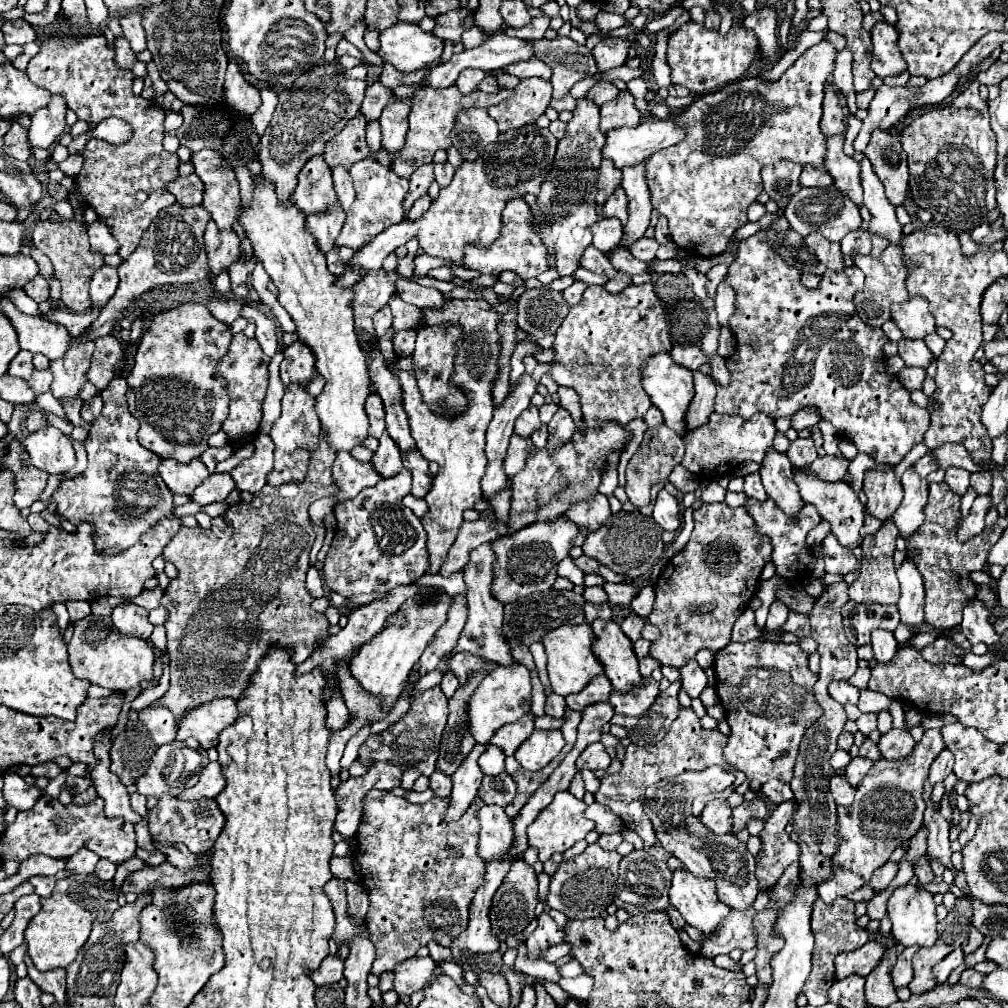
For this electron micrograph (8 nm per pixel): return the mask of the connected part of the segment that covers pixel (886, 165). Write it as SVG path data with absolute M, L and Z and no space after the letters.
M876 129L872 131L864 155L870 159L872 169L886 187L888 201L894 207L902 205L908 195L908 163L900 137L896 133Z

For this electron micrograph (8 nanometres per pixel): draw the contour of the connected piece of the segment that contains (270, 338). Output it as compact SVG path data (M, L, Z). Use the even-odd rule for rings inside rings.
M246 305L240 315L256 323L256 339L258 339L262 351L264 351L268 357L274 357L274 353L278 351L278 337L276 337L276 331L278 331L278 329L276 329L274 319L270 319L270 317L266 317L264 313L252 309L250 305Z

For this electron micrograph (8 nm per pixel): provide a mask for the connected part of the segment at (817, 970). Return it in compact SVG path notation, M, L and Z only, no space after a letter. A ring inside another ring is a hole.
M838 897L834 903L826 905L824 901L814 903L812 911L812 933L816 937L814 943L814 955L812 955L812 971L808 981L804 983L802 993L808 999L808 1005L824 1005L828 1003L828 989L834 983L834 957L846 949L858 949L868 941L868 933L856 925L856 915L854 915L854 903Z

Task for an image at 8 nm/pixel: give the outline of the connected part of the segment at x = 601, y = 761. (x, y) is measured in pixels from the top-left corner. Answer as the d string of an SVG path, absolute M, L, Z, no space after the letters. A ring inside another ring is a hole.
M592 743L588 745L582 755L578 757L576 761L576 767L582 771L582 769L590 769L590 771L596 771L596 769L606 769L608 765L612 763L610 755L604 751L604 745L602 743Z

